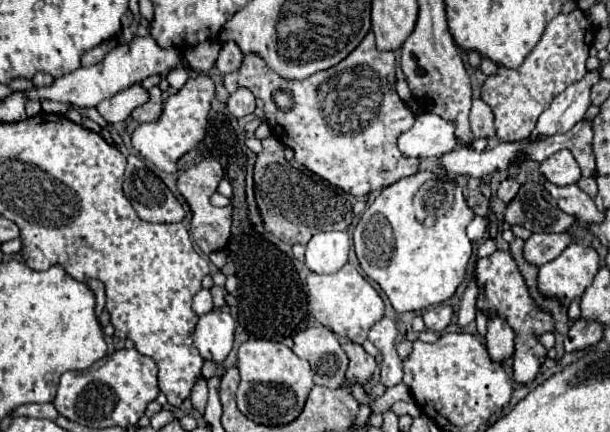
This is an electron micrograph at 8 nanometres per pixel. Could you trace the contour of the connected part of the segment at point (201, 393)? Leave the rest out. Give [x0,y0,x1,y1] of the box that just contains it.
[191,376,207,412]

